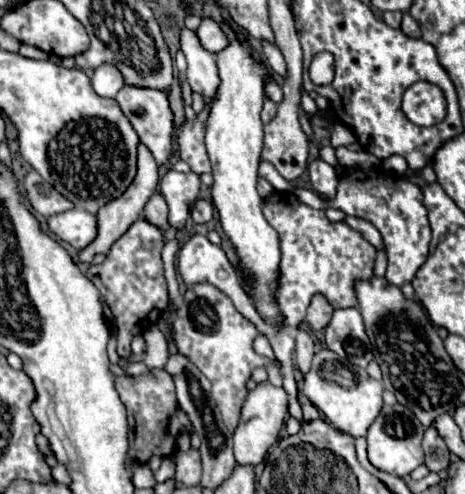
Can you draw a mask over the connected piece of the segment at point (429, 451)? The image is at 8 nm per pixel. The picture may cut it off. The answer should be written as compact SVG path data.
M431 424L425 430L423 450L425 450L425 466L431 472L441 472L441 470L445 470L449 466L449 448L445 446L443 438L437 434L435 424Z

